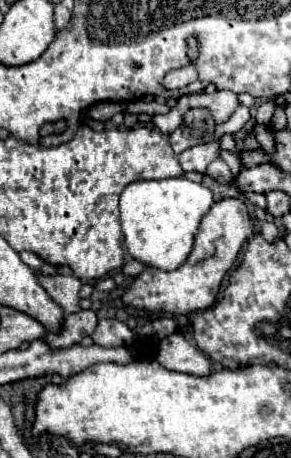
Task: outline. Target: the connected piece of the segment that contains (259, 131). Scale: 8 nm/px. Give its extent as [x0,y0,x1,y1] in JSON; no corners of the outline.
[251,123,275,151]

